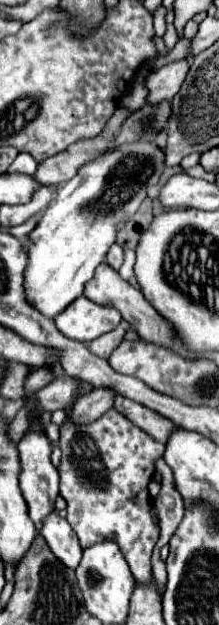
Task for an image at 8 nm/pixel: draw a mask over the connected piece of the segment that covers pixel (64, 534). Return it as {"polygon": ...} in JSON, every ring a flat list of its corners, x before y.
{"polygon":[[52,510,44,520,42,520,42,528,40,534,44,536,44,540,48,542,50,550,54,552,54,556,66,564,68,568,76,568,80,564,82,558,82,548,78,544,78,536,74,534,72,526,66,522,66,518,62,518,56,510]]}

